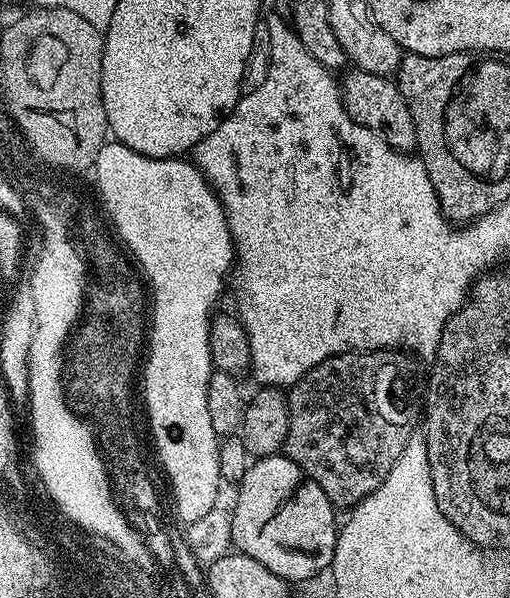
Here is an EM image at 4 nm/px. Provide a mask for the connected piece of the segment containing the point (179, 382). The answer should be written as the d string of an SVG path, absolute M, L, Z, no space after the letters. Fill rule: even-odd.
M108 143L98 153L98 164L100 187L104 190L108 207L111 207L124 239L135 248L144 267L151 272L156 286L155 350L152 350L146 389L151 412L146 415L142 411L140 421L144 423L144 440L141 441L143 451L147 455L154 455L154 465L158 465L154 467L155 483L146 483L148 479L142 479L140 471L132 465L132 453L128 449L102 449L99 453L116 506L133 530L144 539L157 564L164 565L181 552L183 542L176 539L181 528L174 528L173 518L168 516L168 507L164 507L164 491L172 497L172 501L176 501L181 515L192 522L210 513L210 509L220 501L218 493L222 488L222 480L218 453L221 442L219 435L214 433L210 409L206 409L206 385L214 370L208 324L217 310L216 302L224 291L224 274L227 271L229 274L234 267L232 234L224 219L220 198L204 178L203 171L197 169L195 162L184 157L155 159L134 153L134 149L121 143Z

